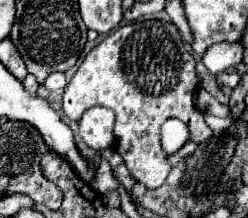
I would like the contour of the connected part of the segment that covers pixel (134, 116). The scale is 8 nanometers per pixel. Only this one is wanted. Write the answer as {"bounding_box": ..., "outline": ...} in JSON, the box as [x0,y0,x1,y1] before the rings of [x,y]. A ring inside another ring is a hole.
{"bounding_box":[62,20,212,188],"outline":[[[142,20],[126,24],[114,32],[110,32],[94,50],[90,50],[80,64],[78,72],[70,80],[70,84],[64,90],[62,96],[62,110],[70,120],[80,120],[82,112],[86,112],[92,106],[104,106],[116,112],[116,152],[122,156],[126,168],[132,172],[132,176],[146,184],[148,188],[158,188],[164,184],[164,180],[170,174],[168,154],[162,150],[160,136],[162,136],[162,124],[168,118],[182,120],[190,130],[190,142],[202,142],[210,140],[212,130],[204,124],[202,112],[194,106],[194,94],[198,90],[198,76],[196,76],[196,60],[186,52],[186,46],[182,42],[182,36],[178,28],[172,22],[164,20]]]}

